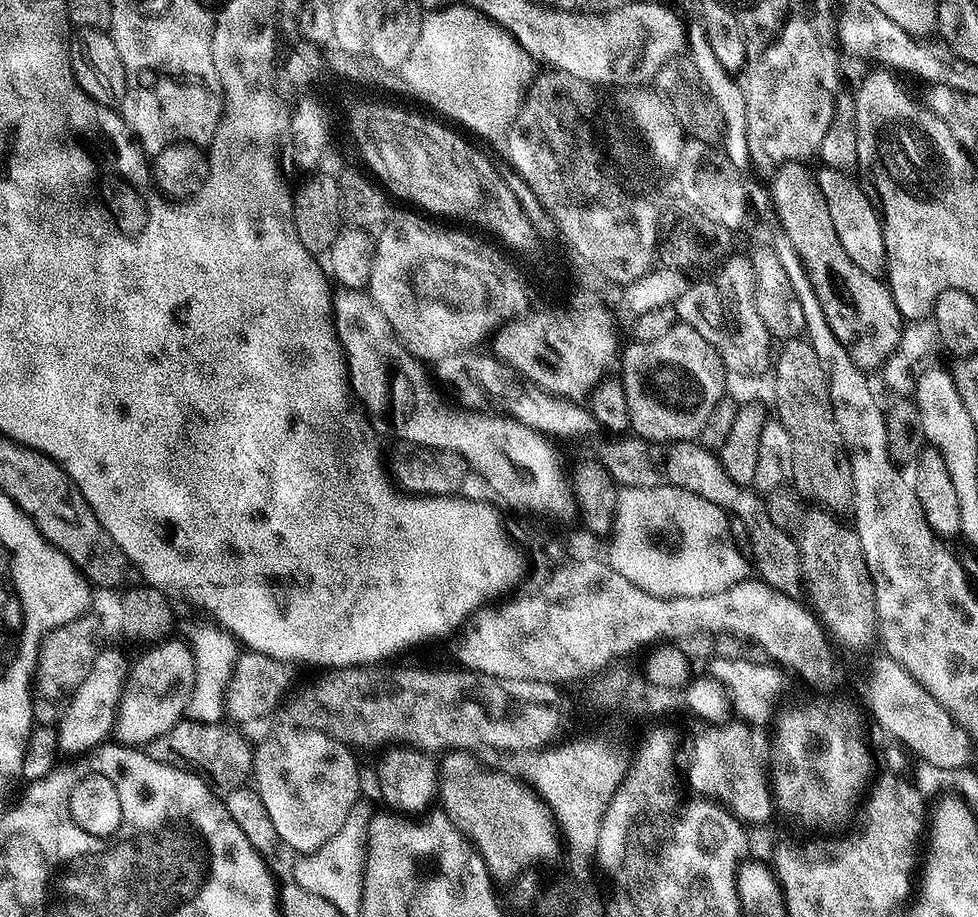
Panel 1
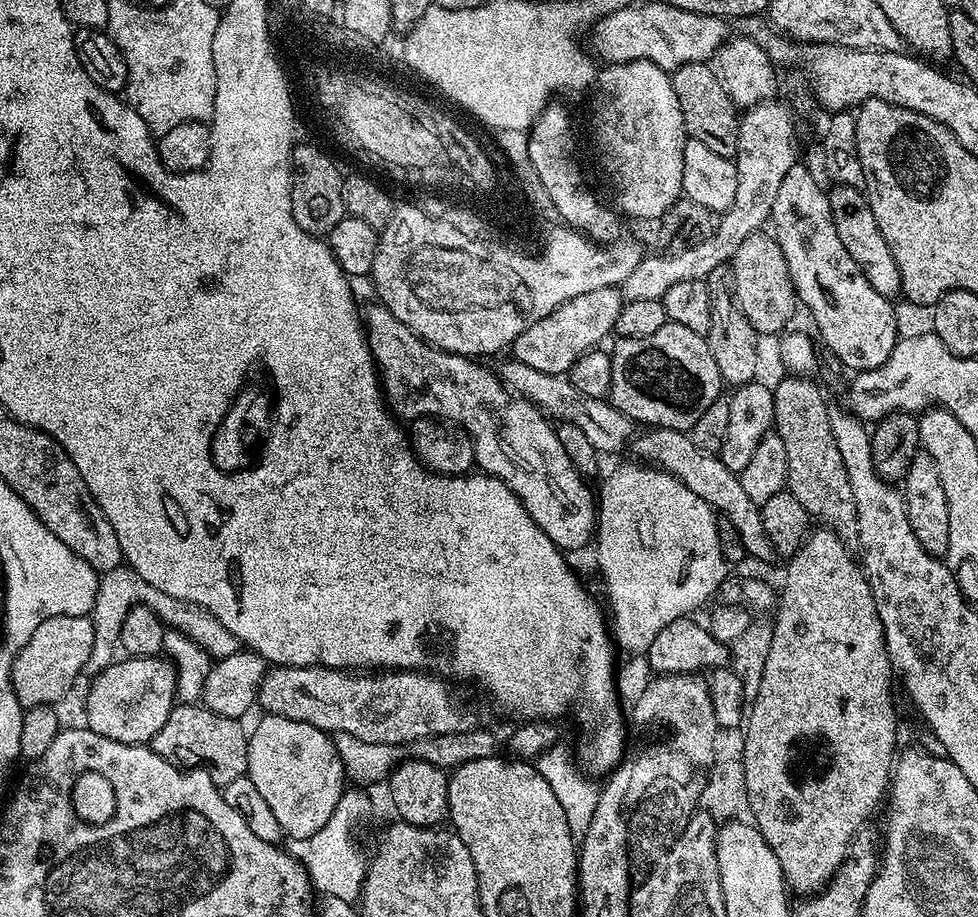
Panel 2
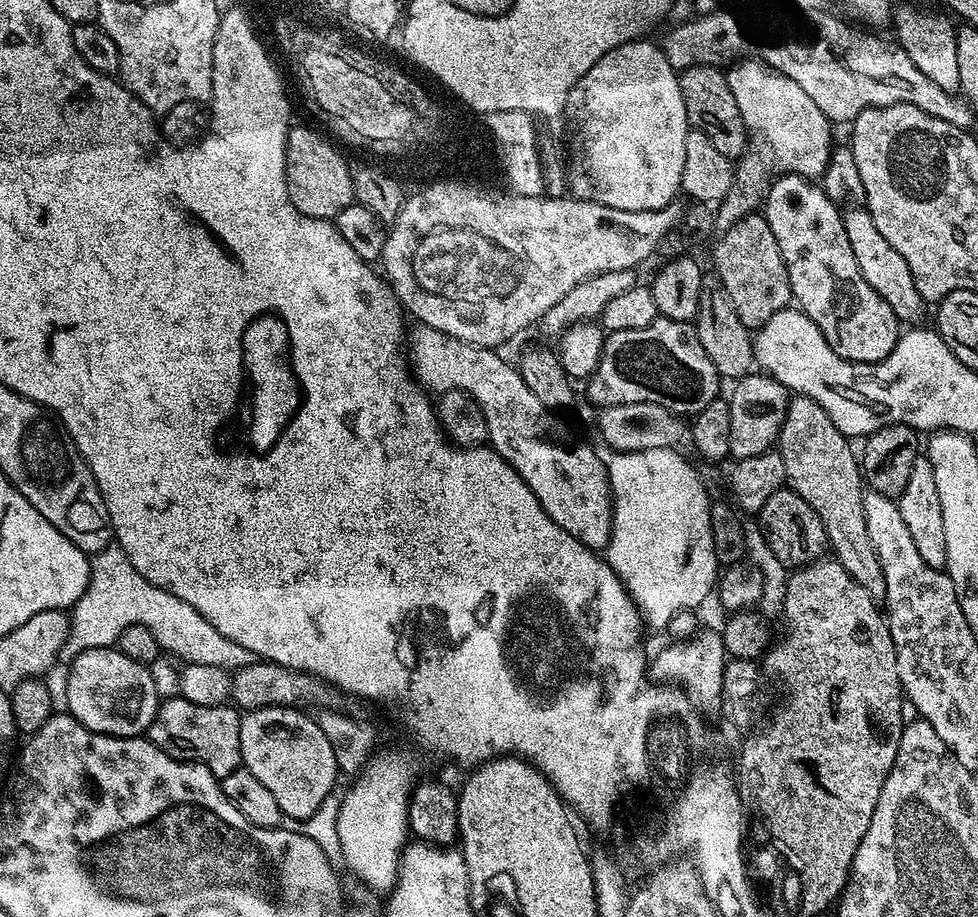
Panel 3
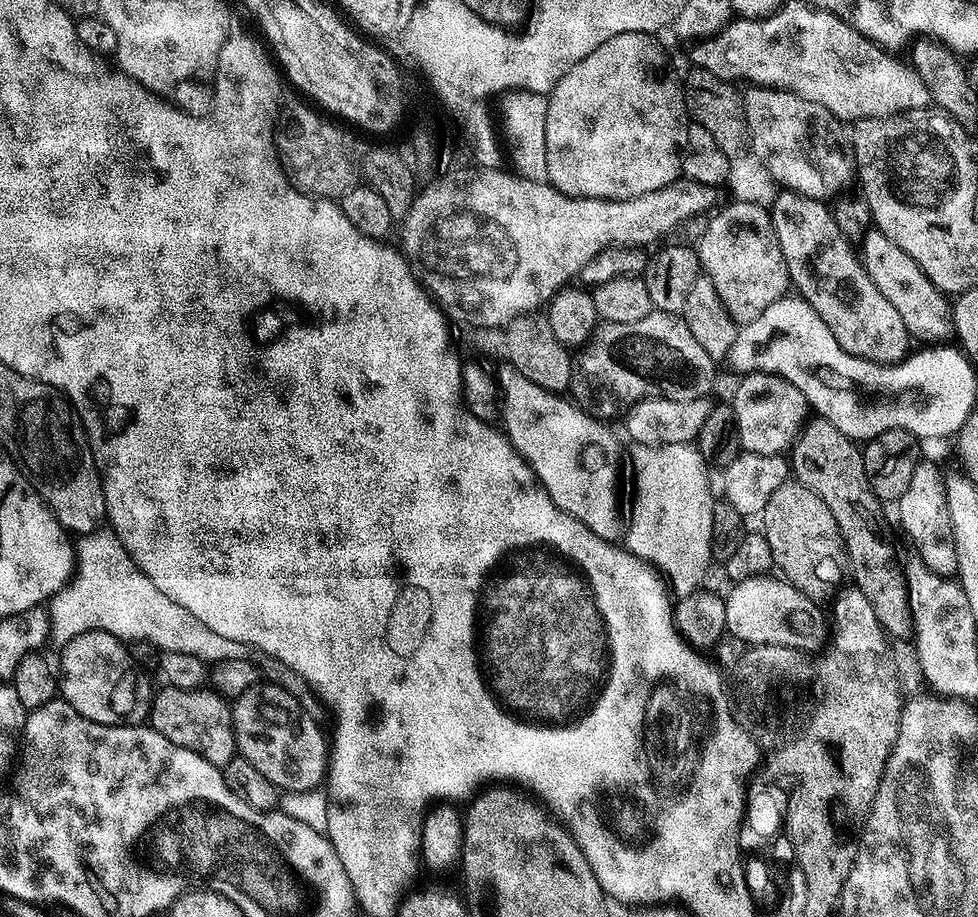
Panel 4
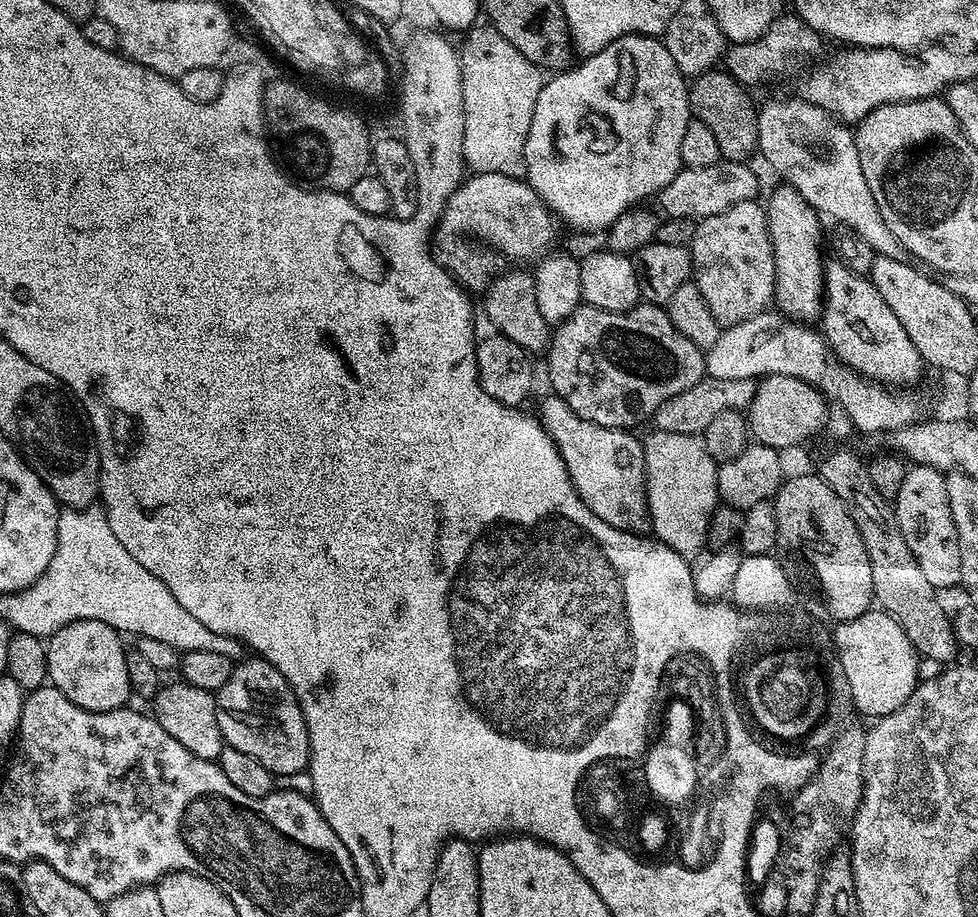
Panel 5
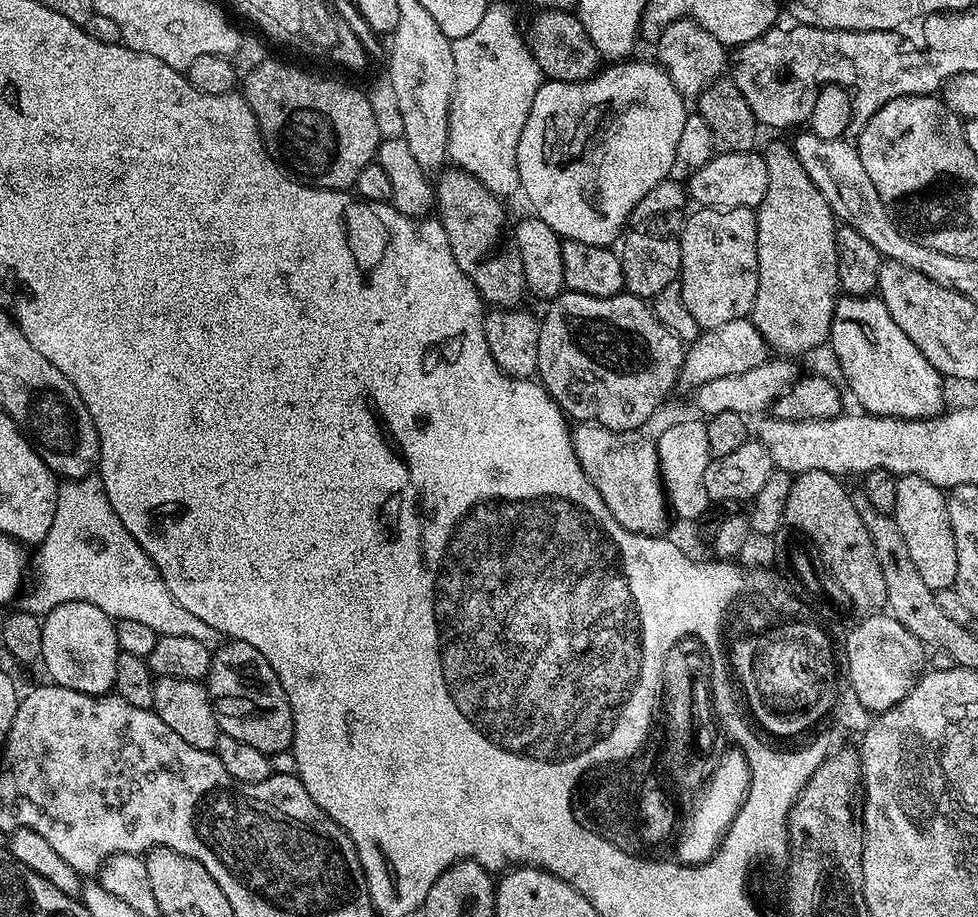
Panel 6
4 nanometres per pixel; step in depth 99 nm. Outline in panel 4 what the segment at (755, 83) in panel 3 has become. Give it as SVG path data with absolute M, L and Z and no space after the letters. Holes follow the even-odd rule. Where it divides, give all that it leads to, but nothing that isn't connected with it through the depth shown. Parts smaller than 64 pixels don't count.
M752 86L747 91L743 98L750 152L762 160L781 189L828 202L843 184L853 183L854 160L846 147L846 132L830 110L781 88Z

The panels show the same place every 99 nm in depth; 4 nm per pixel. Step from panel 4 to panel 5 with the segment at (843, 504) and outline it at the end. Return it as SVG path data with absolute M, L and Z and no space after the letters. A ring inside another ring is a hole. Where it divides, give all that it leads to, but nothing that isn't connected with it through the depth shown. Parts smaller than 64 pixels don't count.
M836 448L825 454L818 474L828 483L830 490L842 498L846 510L850 510L850 518L854 518L854 526L858 526L858 534L862 534L866 554L870 554L870 570L874 572L875 603L901 624L925 661L937 660L940 666L951 665L957 659L958 645L949 613L944 613L943 606L932 597L935 595L930 582L926 582L918 562L914 562L914 554L910 554L902 530L898 530L896 509L878 494L878 490L874 490L867 463L863 459L860 461L848 448Z

